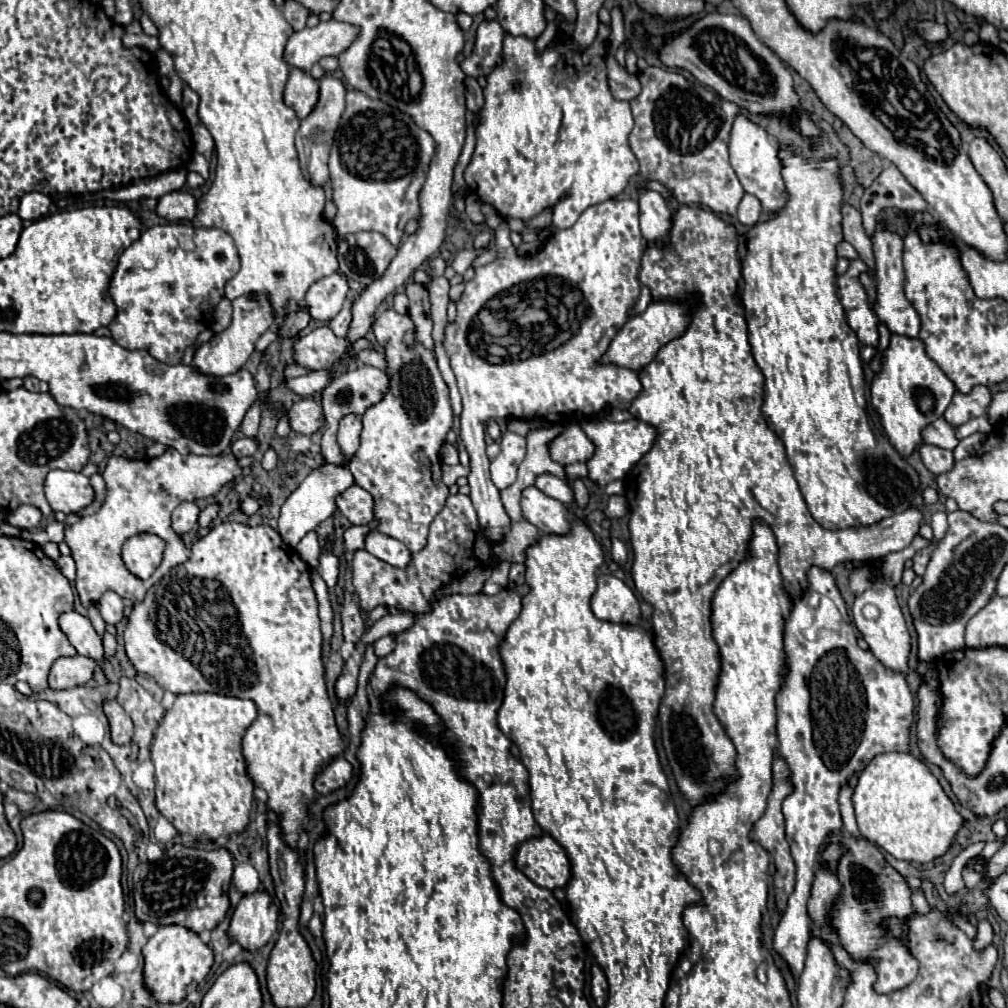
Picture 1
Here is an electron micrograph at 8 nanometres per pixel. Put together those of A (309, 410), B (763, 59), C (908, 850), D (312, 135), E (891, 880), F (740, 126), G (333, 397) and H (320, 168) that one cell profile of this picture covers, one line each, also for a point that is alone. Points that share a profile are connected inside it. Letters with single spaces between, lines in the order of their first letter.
A
B
C
D H
E
F
G

